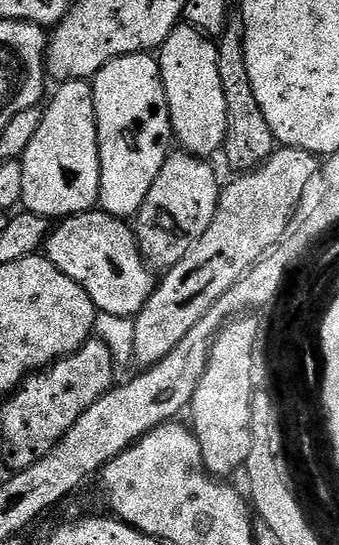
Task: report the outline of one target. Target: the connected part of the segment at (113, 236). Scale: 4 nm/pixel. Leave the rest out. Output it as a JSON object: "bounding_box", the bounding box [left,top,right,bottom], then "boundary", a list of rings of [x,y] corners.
{"bounding_box":[42,208,158,319],"boundary":[[[99,208],[65,218],[57,226],[44,239],[42,250],[46,257],[88,293],[99,313],[129,319],[139,314],[156,290],[158,278],[151,274],[140,252],[135,229],[125,219],[105,214]]]}

